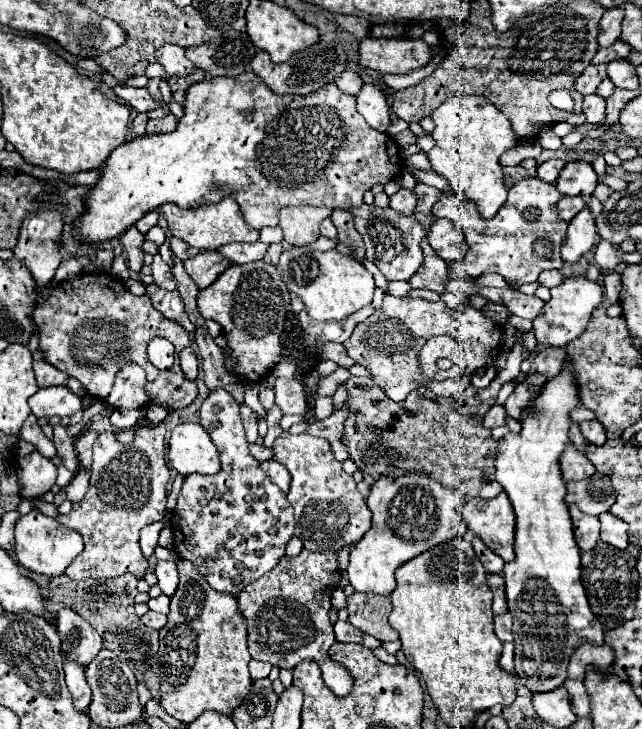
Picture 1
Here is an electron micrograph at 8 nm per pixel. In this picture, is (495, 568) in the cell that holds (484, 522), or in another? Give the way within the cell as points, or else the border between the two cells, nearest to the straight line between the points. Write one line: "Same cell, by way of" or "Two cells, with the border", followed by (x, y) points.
Two cells, with the border (472, 536), (480, 538), (492, 552), (500, 555), (505, 563)

